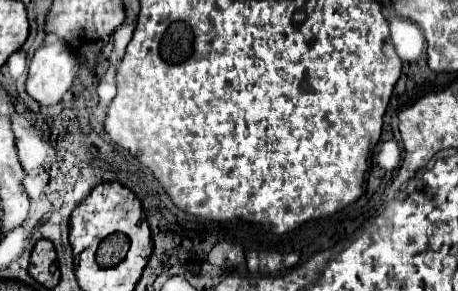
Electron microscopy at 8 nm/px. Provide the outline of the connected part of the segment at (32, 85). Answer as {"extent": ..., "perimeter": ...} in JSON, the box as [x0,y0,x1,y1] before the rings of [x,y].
{"extent":[26,41,80,105],"perimeter":[[[64,41],[36,49],[26,79],[26,93],[40,105],[56,105],[70,89],[80,61]]]}

